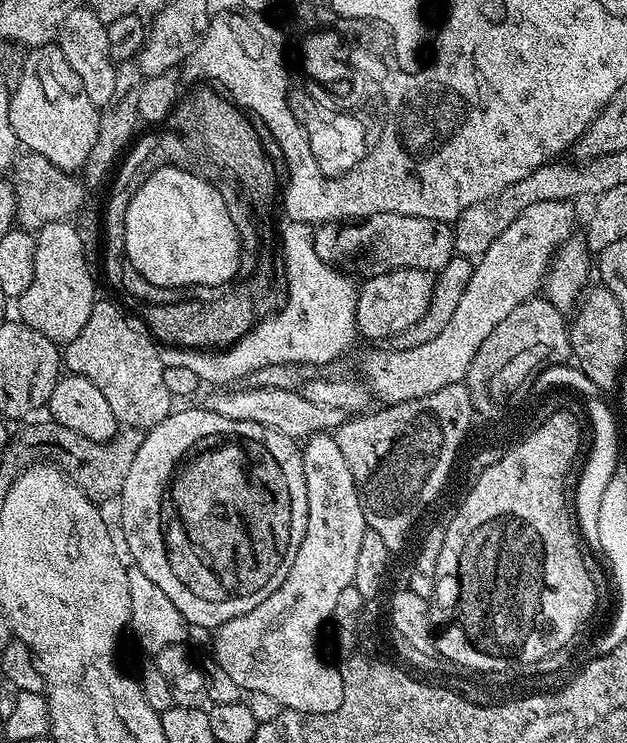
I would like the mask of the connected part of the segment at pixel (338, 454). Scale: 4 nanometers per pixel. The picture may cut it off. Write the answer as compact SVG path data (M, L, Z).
M321 434L311 437L303 445L304 477L306 478L306 502L308 515L303 517L302 529L304 537L299 537L292 554L290 570L284 573L284 579L278 590L266 598L266 602L258 602L254 610L242 614L238 618L230 618L225 624L215 629L212 640L214 662L238 682L245 693L257 692L270 694L280 703L281 709L293 708L314 716L325 716L327 712L338 710L344 697L344 682L340 677L340 668L327 668L316 653L316 639L320 636L320 627L331 621L334 605L338 603L338 594L352 584L354 566L358 566L358 550L362 547L362 534L366 527L360 492L356 489L354 474L350 474L350 466L346 458L342 458L342 450L338 450L335 435Z

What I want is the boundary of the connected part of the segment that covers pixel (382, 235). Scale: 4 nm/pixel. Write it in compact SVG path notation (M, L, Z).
M391 212L355 216L352 220L328 220L315 229L312 245L318 256L331 267L339 268L344 274L357 272L360 278L403 268L436 274L452 261L454 232L443 220Z

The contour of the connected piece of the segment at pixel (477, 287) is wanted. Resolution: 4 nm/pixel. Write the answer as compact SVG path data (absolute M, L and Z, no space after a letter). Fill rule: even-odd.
M506 230L491 242L489 248L475 261L472 277L458 301L454 315L438 338L430 338L430 342L422 342L422 346L414 346L410 350L398 350L391 346L372 346L369 352L360 356L360 372L364 375L363 383L380 399L381 405L401 404L414 398L426 398L426 394L434 394L434 390L442 390L442 386L461 383L470 370L470 362L474 362L474 354L478 354L478 346L490 338L494 326L498 326L512 310L522 302L531 299L545 283L552 257L548 250L538 250L538 246L526 246L526 240L512 240L512 232Z

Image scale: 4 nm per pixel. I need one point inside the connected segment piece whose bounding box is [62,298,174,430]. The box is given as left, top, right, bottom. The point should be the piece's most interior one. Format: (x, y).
(115, 350)

